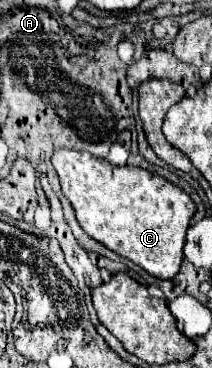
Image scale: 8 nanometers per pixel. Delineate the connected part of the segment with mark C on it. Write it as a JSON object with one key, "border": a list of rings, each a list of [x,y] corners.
{"border":[[[56,150],[52,166],[60,176],[62,192],[70,200],[78,224],[88,236],[156,278],[170,280],[180,270],[186,230],[196,212],[192,198],[182,188],[144,168],[112,166],[108,160],[78,150]]]}

